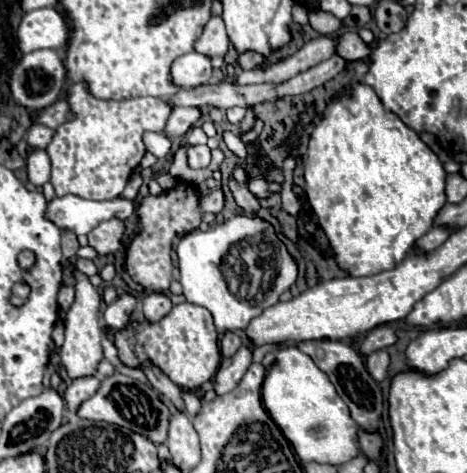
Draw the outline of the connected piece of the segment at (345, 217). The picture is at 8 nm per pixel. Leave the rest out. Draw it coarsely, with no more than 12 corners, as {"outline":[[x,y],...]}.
{"outline":[[369,85],[331,97],[305,193],[339,267],[415,253],[439,157]]}

